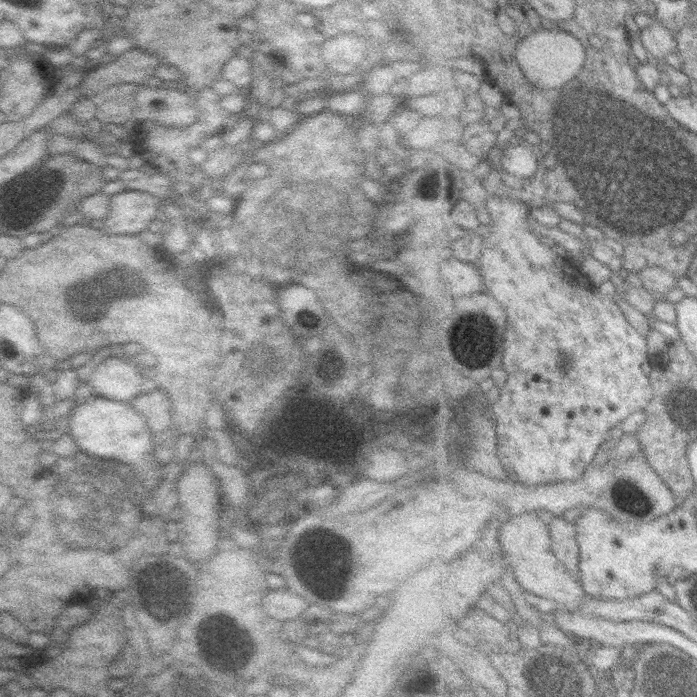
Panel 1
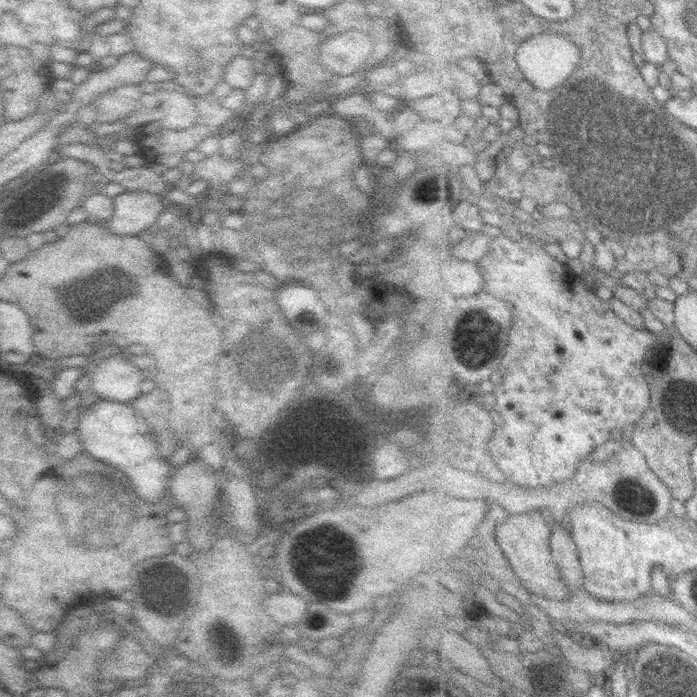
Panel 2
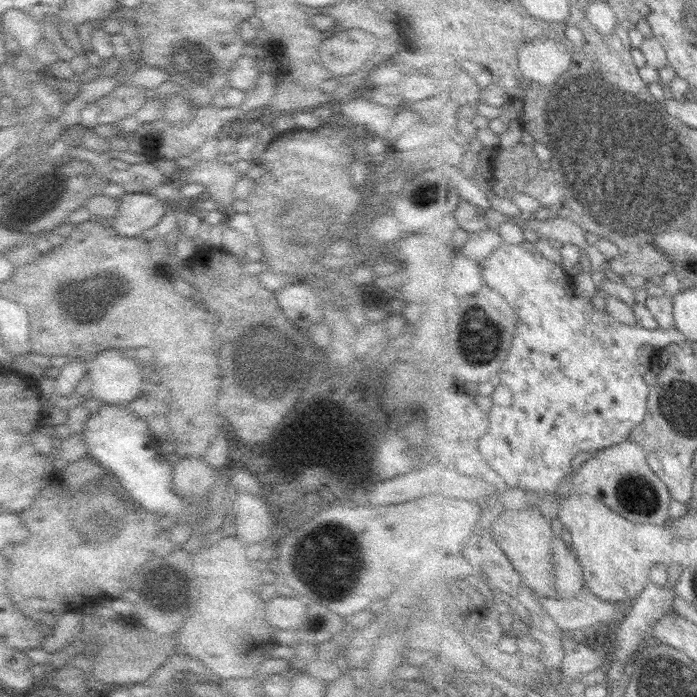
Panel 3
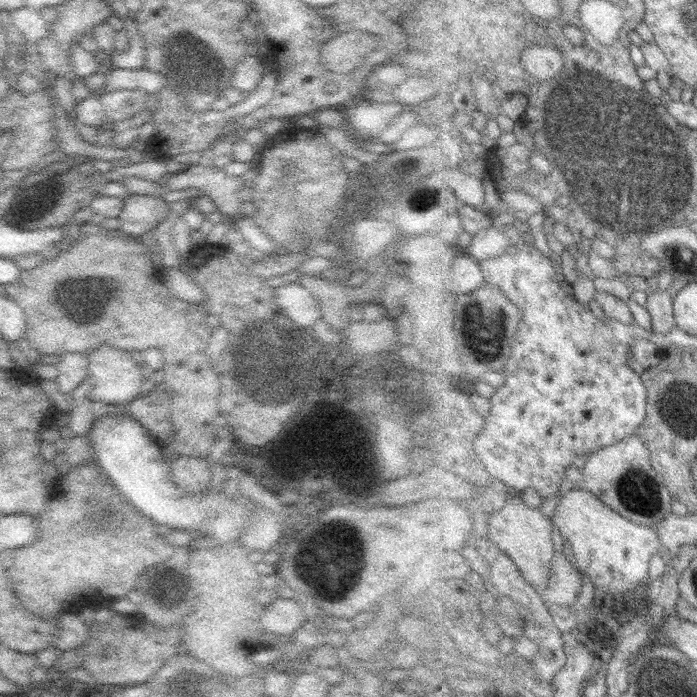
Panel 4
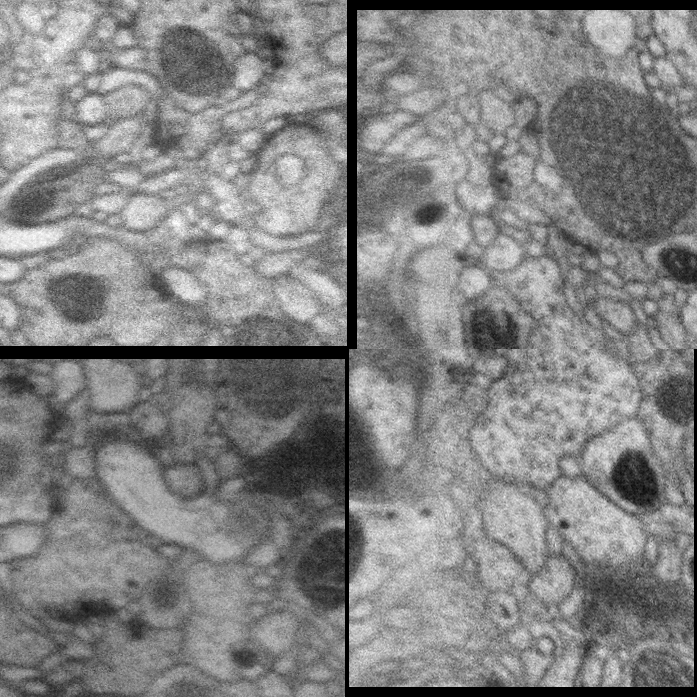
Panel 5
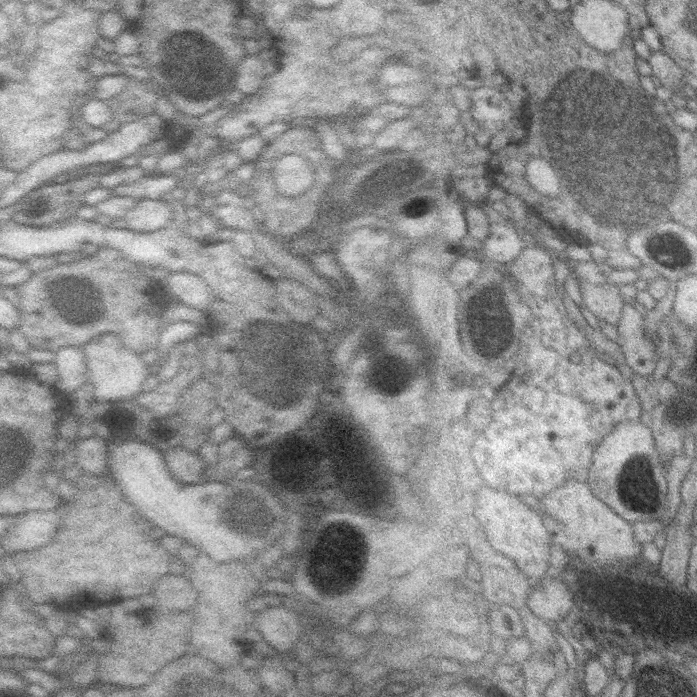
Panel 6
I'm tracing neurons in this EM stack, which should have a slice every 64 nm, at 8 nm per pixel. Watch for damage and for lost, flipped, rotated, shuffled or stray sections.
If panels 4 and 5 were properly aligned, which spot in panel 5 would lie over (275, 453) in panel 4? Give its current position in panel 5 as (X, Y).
(271, 463)

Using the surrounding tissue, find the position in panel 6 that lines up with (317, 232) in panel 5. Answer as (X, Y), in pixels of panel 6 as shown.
(319, 235)

